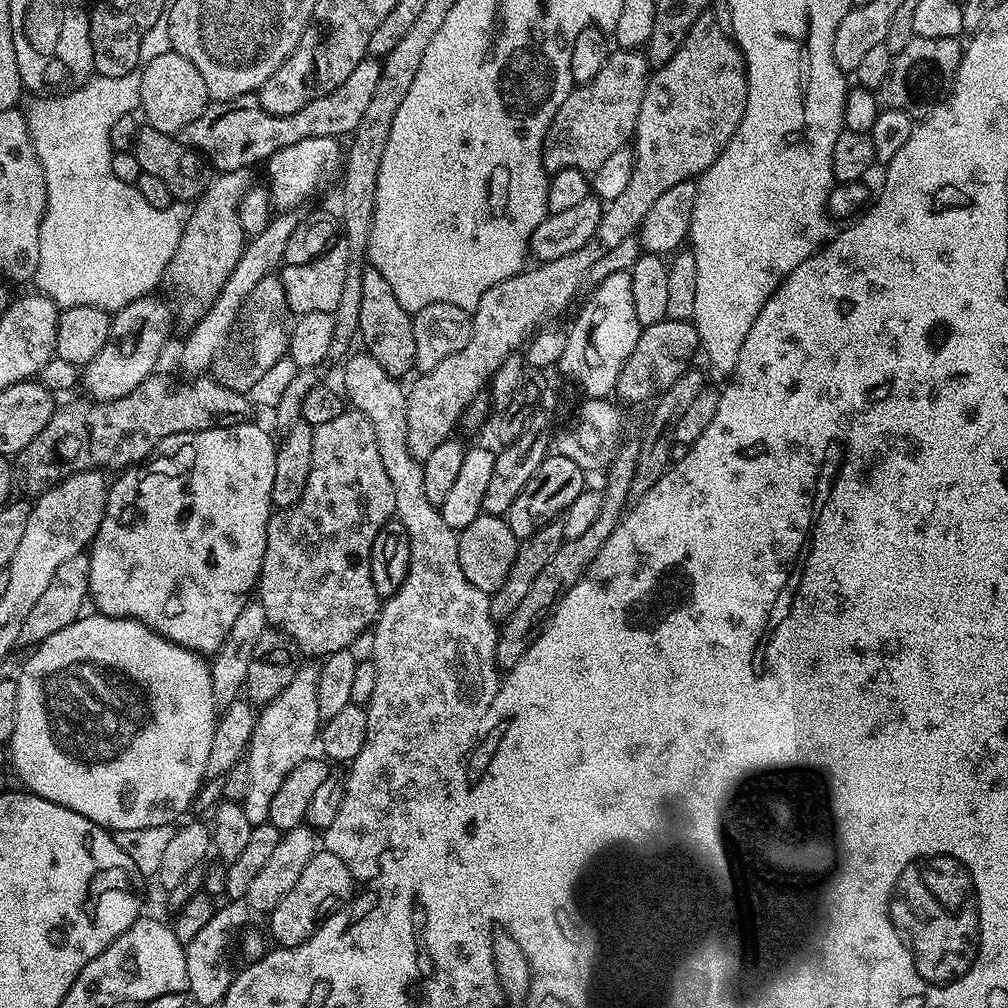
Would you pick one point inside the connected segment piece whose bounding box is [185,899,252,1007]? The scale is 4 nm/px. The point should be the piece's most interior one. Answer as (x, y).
(209, 976)

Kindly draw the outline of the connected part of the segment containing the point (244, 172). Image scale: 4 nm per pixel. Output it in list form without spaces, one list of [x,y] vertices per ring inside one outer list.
[[[247,168],[219,173],[191,207],[171,267],[180,275],[181,286],[196,300],[215,300],[222,286],[226,286],[226,278],[234,274],[234,266],[238,266],[242,258],[246,237],[238,222],[238,208],[241,198],[249,191],[252,174]]]

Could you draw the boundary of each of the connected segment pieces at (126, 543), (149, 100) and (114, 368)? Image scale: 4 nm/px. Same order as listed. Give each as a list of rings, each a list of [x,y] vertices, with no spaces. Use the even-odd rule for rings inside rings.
[[[256,422],[171,436],[166,444],[167,447],[172,447],[169,452],[161,451],[135,466],[129,466],[117,475],[120,476],[117,480],[111,481],[108,505],[98,534],[90,545],[90,600],[91,603],[96,603],[95,611],[101,616],[127,616],[129,620],[137,620],[147,628],[152,628],[159,636],[189,648],[191,652],[214,654],[222,646],[226,634],[230,632],[230,626],[234,626],[234,618],[238,618],[238,614],[244,609],[250,596],[248,591],[257,587],[260,578],[262,558],[266,554],[266,526],[274,511],[270,490],[274,487],[274,462],[278,444]]]
[[[169,51],[166,54],[158,54],[158,58],[150,58],[139,69],[142,78],[140,87],[139,111],[144,112],[147,127],[164,132],[168,136],[176,136],[183,133],[194,118],[198,118],[210,103],[210,97],[206,90],[206,82],[202,82],[202,74],[189,62],[182,58],[182,54]]]
[[[149,294],[130,302],[126,307],[112,316],[112,325],[106,346],[98,350],[98,354],[82,368],[82,388],[92,392],[91,399],[96,402],[111,402],[130,394],[146,377],[157,371],[156,363],[168,344],[168,335],[172,332],[172,312],[164,300],[159,300],[159,295]]]

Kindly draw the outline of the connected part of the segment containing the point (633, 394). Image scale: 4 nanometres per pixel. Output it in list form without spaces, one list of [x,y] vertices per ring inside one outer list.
[[[669,320],[643,325],[640,329],[638,346],[630,354],[630,358],[622,366],[622,374],[618,374],[615,395],[629,400],[632,404],[640,404],[643,400],[655,401],[684,372],[689,371],[692,355],[697,355],[700,339],[696,333],[696,325],[691,320]]]

